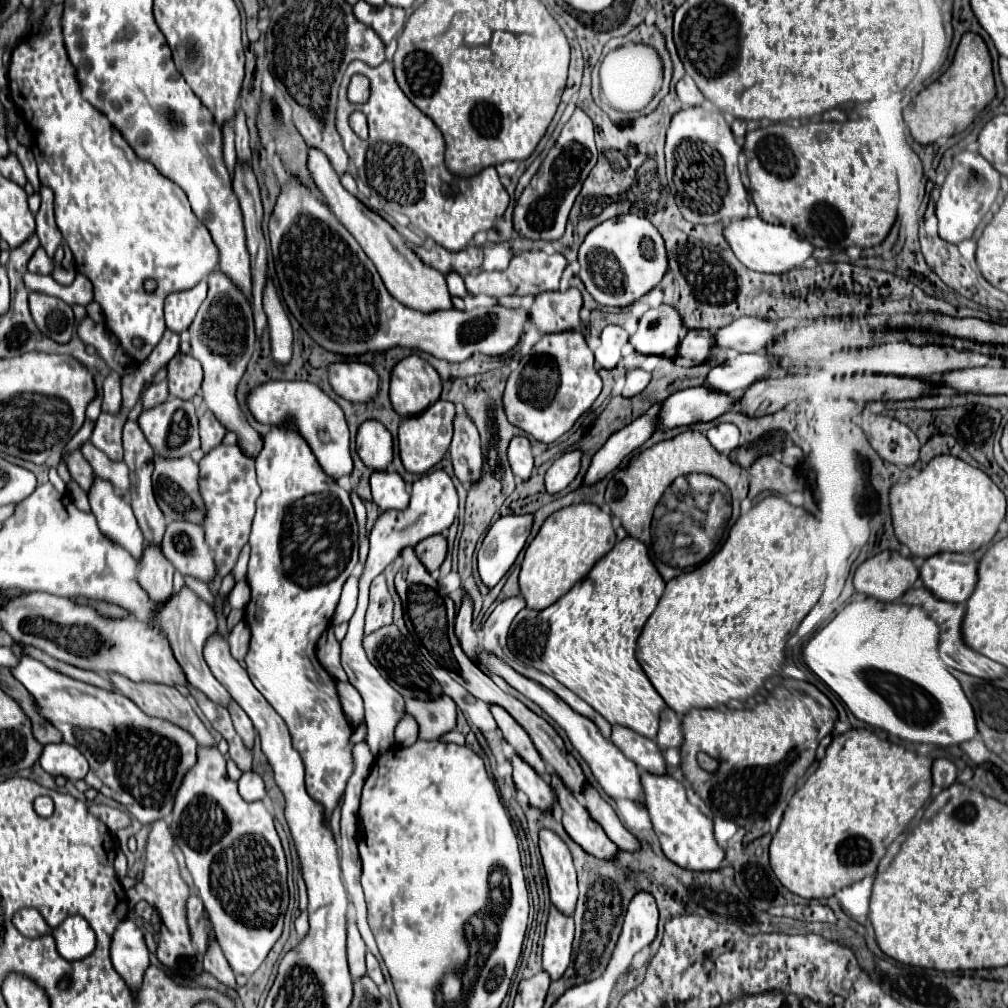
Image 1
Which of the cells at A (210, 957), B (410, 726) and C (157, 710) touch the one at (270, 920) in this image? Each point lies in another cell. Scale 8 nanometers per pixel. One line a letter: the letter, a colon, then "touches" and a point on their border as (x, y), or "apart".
A: touches (224, 956)
B: apart
C: touches (207, 745)

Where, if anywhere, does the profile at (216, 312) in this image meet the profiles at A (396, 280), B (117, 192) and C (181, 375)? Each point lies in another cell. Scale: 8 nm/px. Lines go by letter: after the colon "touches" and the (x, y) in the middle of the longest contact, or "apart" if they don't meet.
A: apart
B: touches (211, 272)
C: touches (202, 369)

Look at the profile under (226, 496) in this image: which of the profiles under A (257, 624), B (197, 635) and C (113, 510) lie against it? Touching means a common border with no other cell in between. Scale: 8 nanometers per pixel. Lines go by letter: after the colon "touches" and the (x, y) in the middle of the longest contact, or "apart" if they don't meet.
A: touches (256, 499)
B: apart
C: apart

